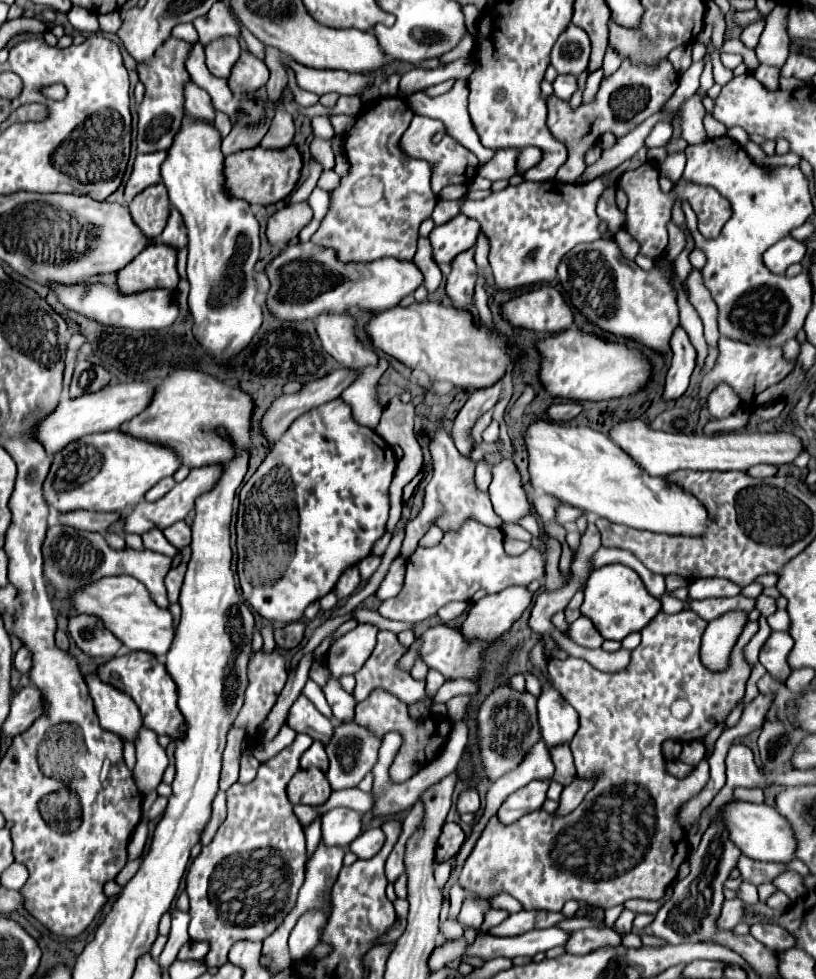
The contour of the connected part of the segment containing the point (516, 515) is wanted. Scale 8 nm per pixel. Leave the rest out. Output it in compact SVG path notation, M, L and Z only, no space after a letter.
M504 457L498 465L492 467L492 483L490 483L490 499L494 511L504 523L518 523L522 517L532 513L532 503L522 487L522 477L512 463L510 457Z

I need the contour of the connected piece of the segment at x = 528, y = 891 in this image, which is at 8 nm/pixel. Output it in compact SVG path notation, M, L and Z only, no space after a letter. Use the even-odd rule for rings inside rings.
M684 609L676 615L660 611L642 629L642 643L632 651L628 669L620 673L602 673L578 657L548 661L550 681L580 715L578 735L570 741L577 776L594 777L594 787L580 807L566 817L552 817L542 809L528 813L512 825L500 825L498 819L492 817L460 871L458 883L466 891L476 893L480 899L490 899L506 891L516 897L524 909L544 911L562 911L564 903L570 899L610 909L628 899L658 901L666 895L666 889L676 879L678 867L688 857L688 841L678 823L678 813L684 803L706 787L710 781L710 767L703 759L684 779L670 775L666 771L668 759L662 755L662 729L666 729L666 739L695 740L705 737L716 725L726 723L732 709L744 697L744 685L750 677L750 667L742 657L742 649L758 631L758 621L748 621L732 647L728 667L724 671L710 671L700 659L700 643L706 625L708 621L692 609ZM676 699L686 699L692 705L692 713L684 721L672 717L670 707Z

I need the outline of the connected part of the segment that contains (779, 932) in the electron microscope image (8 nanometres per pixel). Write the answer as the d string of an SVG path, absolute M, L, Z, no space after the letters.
M754 923L750 933L752 933L758 941L762 941L768 949L772 949L772 951L784 951L784 949L790 949L790 947L796 943L796 939L794 939L786 929L782 929L780 925Z

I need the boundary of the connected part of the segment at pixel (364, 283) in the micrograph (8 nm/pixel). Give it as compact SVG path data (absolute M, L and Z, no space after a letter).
M314 243L288 245L268 267L272 289L266 295L266 305L274 317L282 321L290 319L314 319L322 311L342 309L370 309L386 311L396 307L406 295L414 293L422 283L424 275L414 261L382 259L370 265L338 265L332 249L322 249Z

